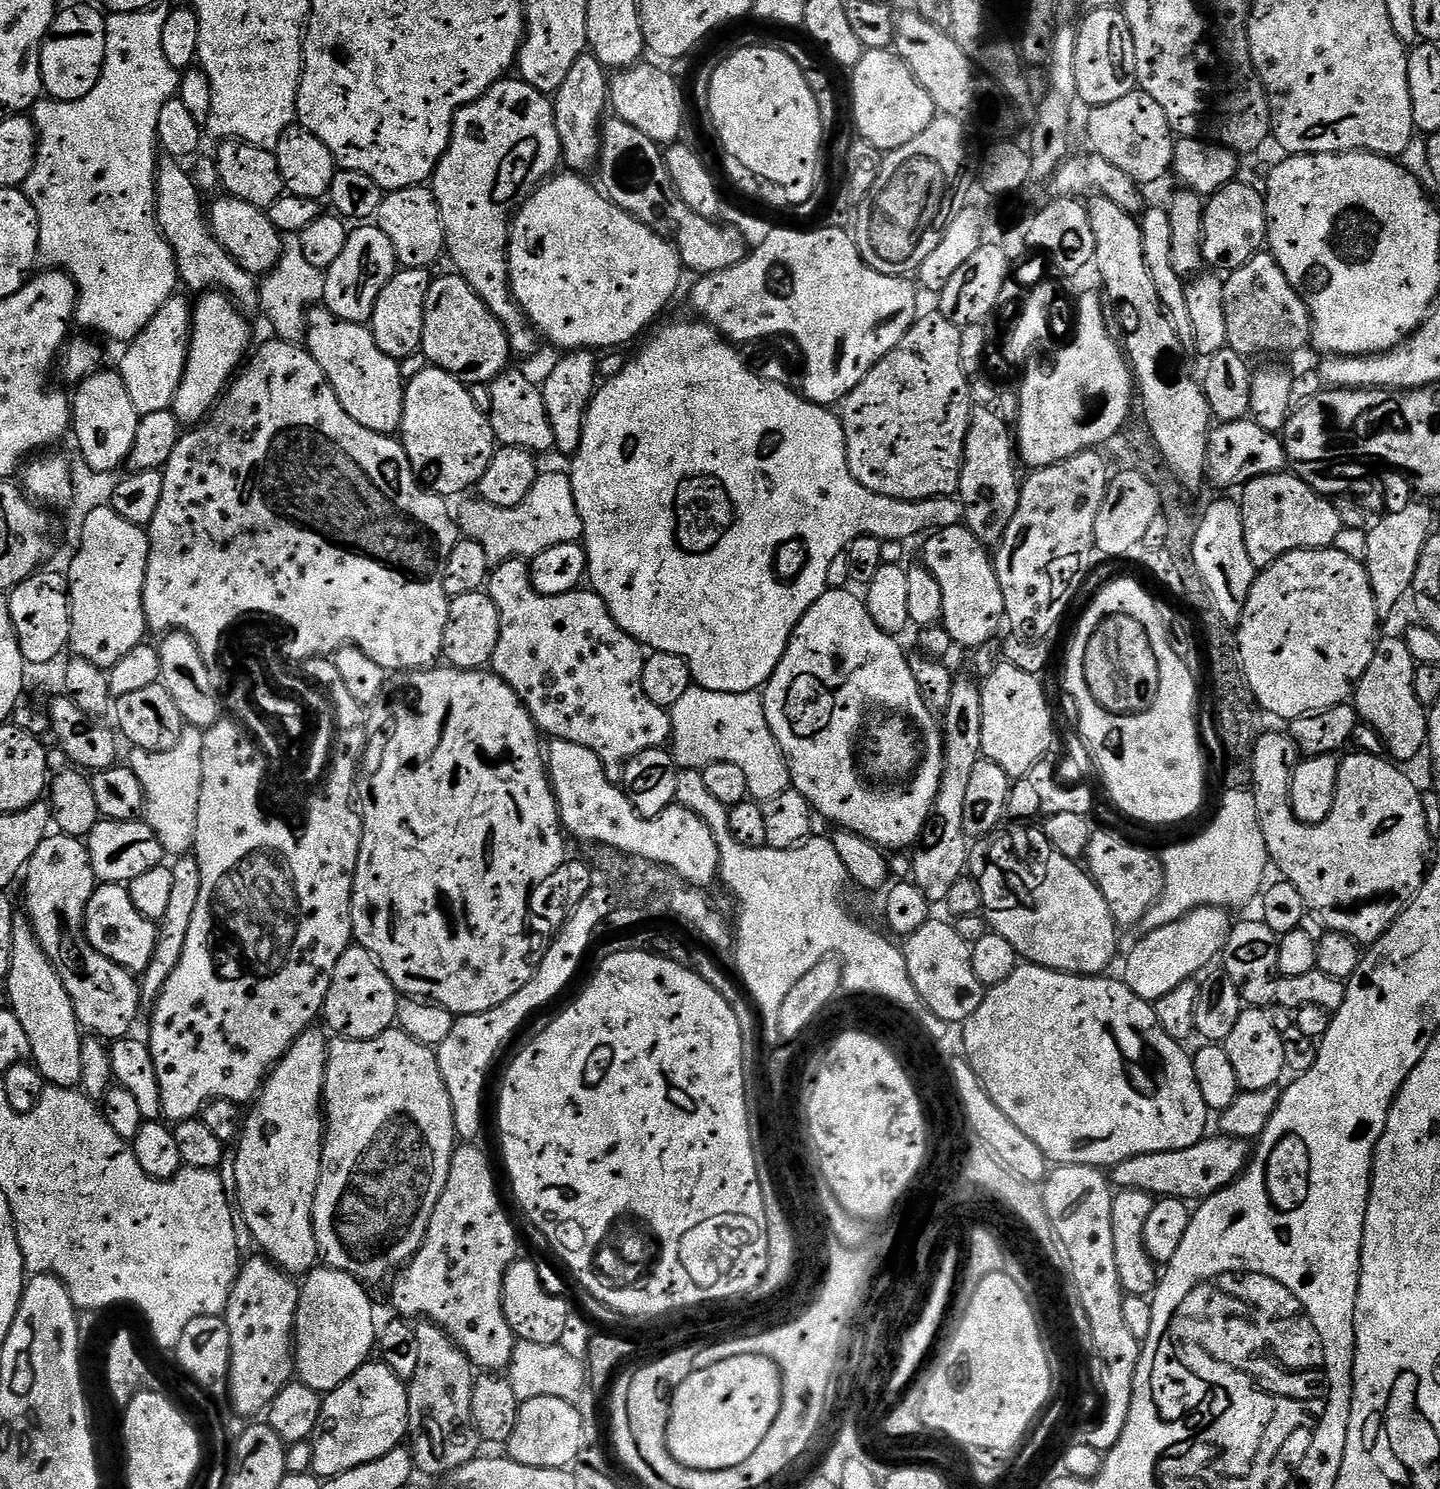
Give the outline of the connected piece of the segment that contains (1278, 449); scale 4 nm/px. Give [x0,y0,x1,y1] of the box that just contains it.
[1206,418,1287,488]

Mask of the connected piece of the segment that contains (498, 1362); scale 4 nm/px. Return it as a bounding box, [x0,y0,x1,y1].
[391,1142,518,1374]

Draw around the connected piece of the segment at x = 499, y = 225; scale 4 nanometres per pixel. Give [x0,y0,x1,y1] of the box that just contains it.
[430,78,561,355]

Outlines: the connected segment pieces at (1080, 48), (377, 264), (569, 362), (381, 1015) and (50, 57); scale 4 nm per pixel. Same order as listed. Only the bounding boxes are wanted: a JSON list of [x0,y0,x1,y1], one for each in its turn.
[[1074,7,1137,106],[323,222,398,325],[542,350,598,458],[322,946,398,1040],[40,4,108,100]]

